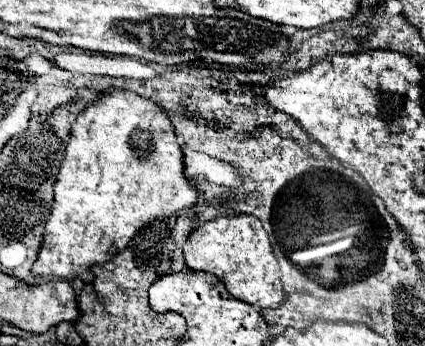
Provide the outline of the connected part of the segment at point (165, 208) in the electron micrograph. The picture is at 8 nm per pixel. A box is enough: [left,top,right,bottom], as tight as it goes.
[33,89,197,283]

